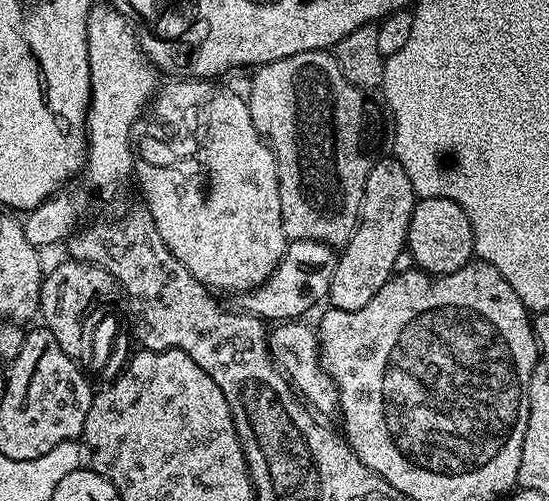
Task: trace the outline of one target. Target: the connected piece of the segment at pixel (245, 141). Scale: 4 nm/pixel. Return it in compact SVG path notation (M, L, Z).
M178 78L175 84L159 87L152 103L148 108L148 115L145 117L144 123L137 129L136 132L136 159L134 161L134 167L132 169L133 175L138 176L138 184L142 187L142 196L144 199L144 206L152 214L152 218L156 222L156 230L160 230L160 238L164 238L164 246L168 246L168 250L172 250L172 254L178 261L184 266L184 270L188 270L188 274L192 274L192 278L196 278L201 284L206 285L211 290L217 290L222 292L238 292L237 294L245 294L251 292L252 289L258 288L263 284L268 277L272 274L272 270L276 270L276 266L282 260L282 256L286 252L287 239L284 234L284 226L282 225L282 215L280 214L280 186L278 185L278 163L274 157L274 152L270 149L269 144L263 140L262 135L256 130L256 126L252 122L252 114L248 110L246 100L243 97L238 97L236 93L230 88L225 88L224 85L218 84L222 82L215 82L210 78Z

